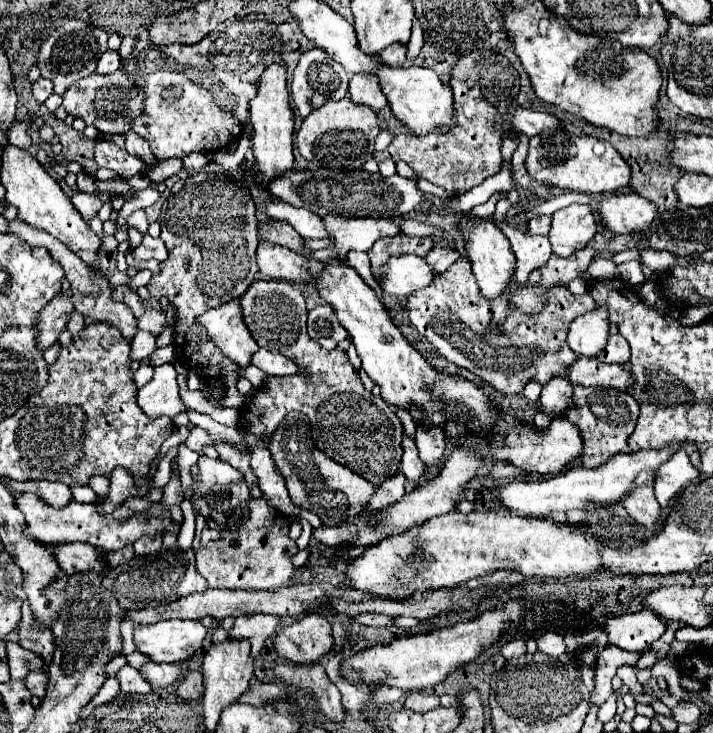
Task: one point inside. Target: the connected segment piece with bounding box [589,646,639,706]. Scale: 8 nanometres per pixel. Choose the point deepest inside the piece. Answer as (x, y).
(610, 659)

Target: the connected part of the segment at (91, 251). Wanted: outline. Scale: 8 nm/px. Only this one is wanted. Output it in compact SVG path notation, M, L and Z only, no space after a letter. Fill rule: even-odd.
M7 146L3 152L3 168L1 168L1 184L5 186L5 202L15 206L19 218L53 238L61 240L73 254L77 254L87 266L97 270L97 258L101 250L99 236L89 228L89 224L81 218L77 208L65 196L61 186L43 170L43 166L25 150Z

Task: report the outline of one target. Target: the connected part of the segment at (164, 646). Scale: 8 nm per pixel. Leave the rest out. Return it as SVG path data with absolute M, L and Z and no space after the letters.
M161 620L155 624L135 626L133 642L137 650L149 656L153 662L183 662L201 648L205 634L207 634L207 628L197 620Z

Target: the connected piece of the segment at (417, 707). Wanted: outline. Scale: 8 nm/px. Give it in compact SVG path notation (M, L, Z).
M411 692L405 700L405 706L413 712L429 712L439 706L439 696L435 694L423 694L423 692Z

